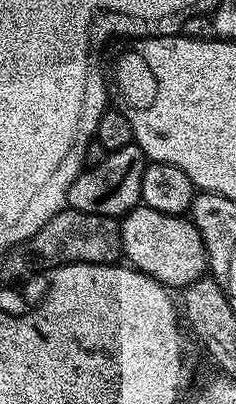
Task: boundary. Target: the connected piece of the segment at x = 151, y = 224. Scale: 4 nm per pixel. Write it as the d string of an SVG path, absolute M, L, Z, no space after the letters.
M146 206L132 208L121 220L123 256L147 276L154 276L168 289L182 290L208 271L205 242L194 220L186 215L166 216Z

